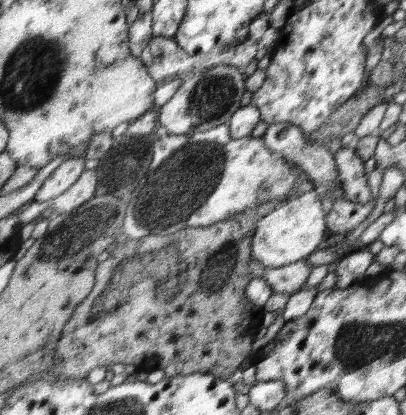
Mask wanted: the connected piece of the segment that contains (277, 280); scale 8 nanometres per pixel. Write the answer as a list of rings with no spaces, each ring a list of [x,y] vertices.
[[[260,259],[250,261],[252,278],[265,279],[272,293],[293,295],[304,290],[314,266],[309,261],[297,261],[277,268],[264,266]]]

